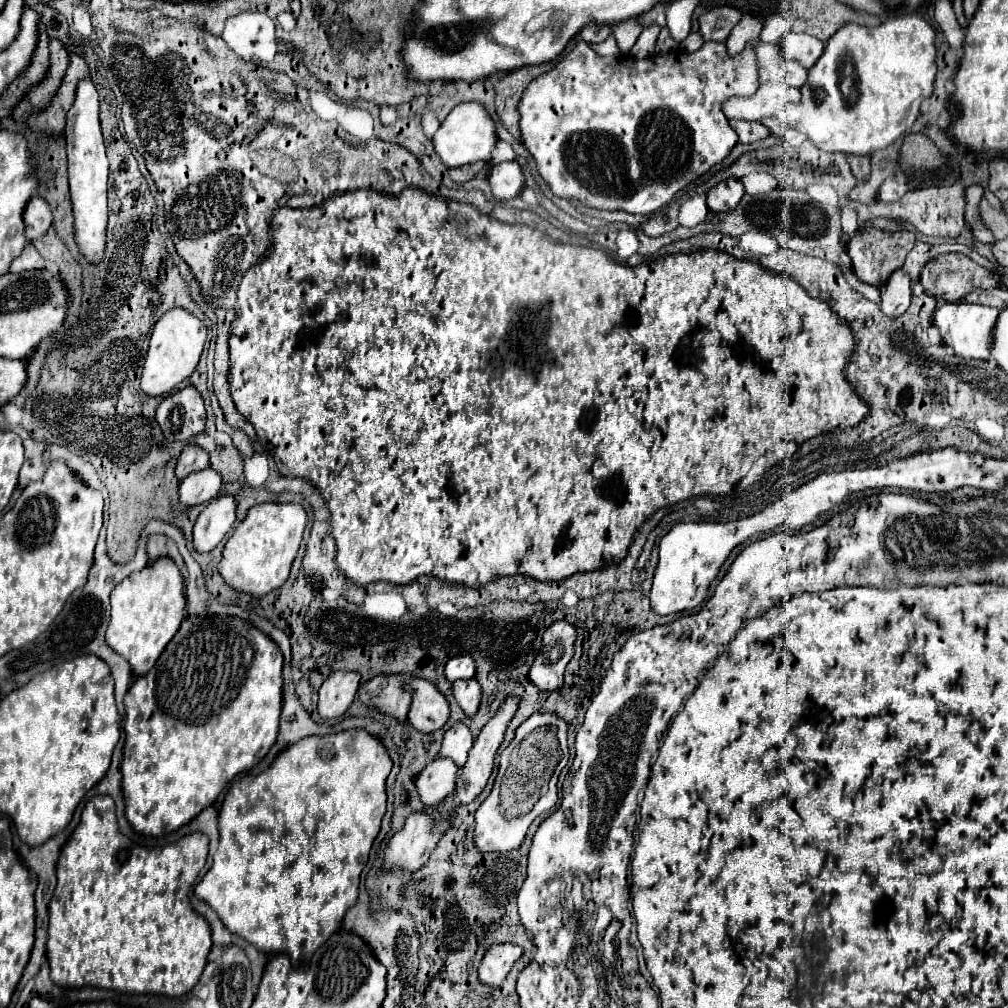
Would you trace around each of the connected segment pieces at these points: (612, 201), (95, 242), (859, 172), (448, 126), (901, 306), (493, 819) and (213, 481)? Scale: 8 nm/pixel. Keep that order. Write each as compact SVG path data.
M577 42L553 70L527 86L519 104L521 138L555 196L575 198L599 210L653 214L731 152L737 144L737 134L723 114L723 104L733 96L749 98L755 90L757 66L753 44L747 44L737 56L729 56L723 42L705 42L691 54L673 50L667 56L625 60L601 58L589 44Z
M81 78L75 88L75 102L67 112L65 124L65 140L67 140L67 158L69 158L69 186L75 214L75 236L81 254L99 262L105 250L105 226L107 226L107 174L109 162L105 156L101 126L99 126L99 96L89 78Z
M849 158L849 164L851 164L851 170L859 182L865 182L869 178L869 174L871 174L869 158Z
M477 102L459 104L449 112L445 122L435 132L433 144L435 144L439 158L449 168L459 168L459 166L475 164L475 162L487 162L491 166L493 164L493 148L497 144L495 122L491 120L491 116L487 114L487 110L481 104L477 104Z
M895 270L885 284L885 294L881 302L881 310L887 316L901 316L911 302L911 278L903 270Z
M535 712L517 728L515 738L501 754L501 766L499 766L493 790L485 798L485 802L479 806L479 810L475 812L475 838L473 840L475 840L479 850L483 850L483 852L507 852L507 850L517 848L523 842L531 822L539 814L549 812L555 806L557 780L559 780L559 774L565 768L567 758L569 758L567 732L569 732L567 722L553 712Z
M213 468L191 472L185 480L181 480L179 500L185 506L205 504L217 496L217 492L221 490L221 484L223 484L221 474L215 472Z

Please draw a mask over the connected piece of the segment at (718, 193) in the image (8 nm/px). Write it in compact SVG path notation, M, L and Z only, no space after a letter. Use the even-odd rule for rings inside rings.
M729 178L707 192L707 206L711 212L733 212L743 196L743 184Z

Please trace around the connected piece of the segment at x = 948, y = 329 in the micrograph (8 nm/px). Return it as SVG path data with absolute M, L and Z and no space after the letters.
M953 302L953 304L939 304L935 310L935 326L941 332L943 344L953 348L953 352L961 358L975 358L975 360L989 360L993 348L993 328L997 324L1001 310L981 306L981 304L967 304L967 302Z

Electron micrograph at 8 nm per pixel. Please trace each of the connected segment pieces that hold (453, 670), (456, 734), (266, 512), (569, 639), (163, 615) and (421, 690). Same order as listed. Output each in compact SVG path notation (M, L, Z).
M465 654L465 656L455 656L445 664L445 676L449 682L455 680L469 680L475 676L475 660Z
M457 722L445 732L443 746L441 746L441 756L451 758L461 768L461 766L465 766L467 754L469 754L471 748L473 748L471 730L463 722Z
M257 504L247 512L247 518L235 528L225 542L223 558L219 562L219 574L225 584L251 594L265 596L285 584L291 572L291 564L299 552L301 538L307 526L307 512L301 504Z
M565 620L555 622L543 634L541 650L529 670L529 680L539 690L557 690L563 686L563 672L573 656L575 628Z
M157 558L143 570L125 578L111 592L111 620L105 634L107 644L123 656L135 676L147 674L185 618L183 576L171 558Z
M421 678L409 680L405 688L413 692L411 710L407 716L409 724L423 734L439 730L449 718L449 704L445 696L431 682Z

